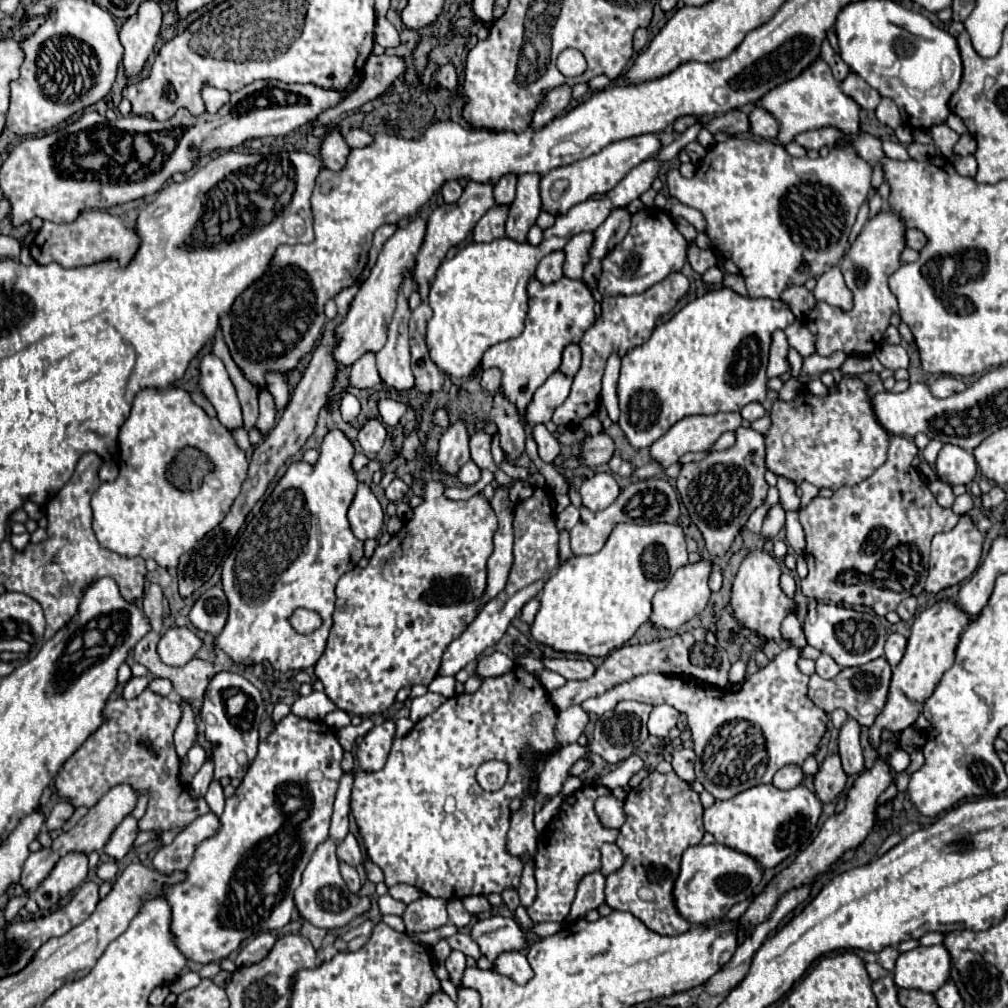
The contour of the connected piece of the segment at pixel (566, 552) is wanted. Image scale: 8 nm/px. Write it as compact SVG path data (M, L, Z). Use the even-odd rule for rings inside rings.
M561 529L559 531L559 557L561 561L565 561L571 555L571 545L569 545L569 531Z

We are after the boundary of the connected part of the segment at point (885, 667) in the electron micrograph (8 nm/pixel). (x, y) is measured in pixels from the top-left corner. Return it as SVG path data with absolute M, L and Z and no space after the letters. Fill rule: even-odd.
M879 657L861 667L847 667L833 679L821 679L819 675L811 675L809 699L813 699L813 703L827 713L833 713L835 709L845 709L863 727L871 727L887 701L889 681L891 681L891 667L885 657Z

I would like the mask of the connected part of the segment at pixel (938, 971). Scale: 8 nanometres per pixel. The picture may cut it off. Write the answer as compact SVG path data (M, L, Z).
M943 945L915 947L901 953L895 965L895 983L901 989L935 993L951 975L951 957Z

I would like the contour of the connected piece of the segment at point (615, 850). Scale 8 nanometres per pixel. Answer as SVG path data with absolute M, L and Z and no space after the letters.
M605 843L601 847L601 863L603 863L603 867L601 867L603 875L609 875L625 863L625 857L623 857L621 849L615 843Z

